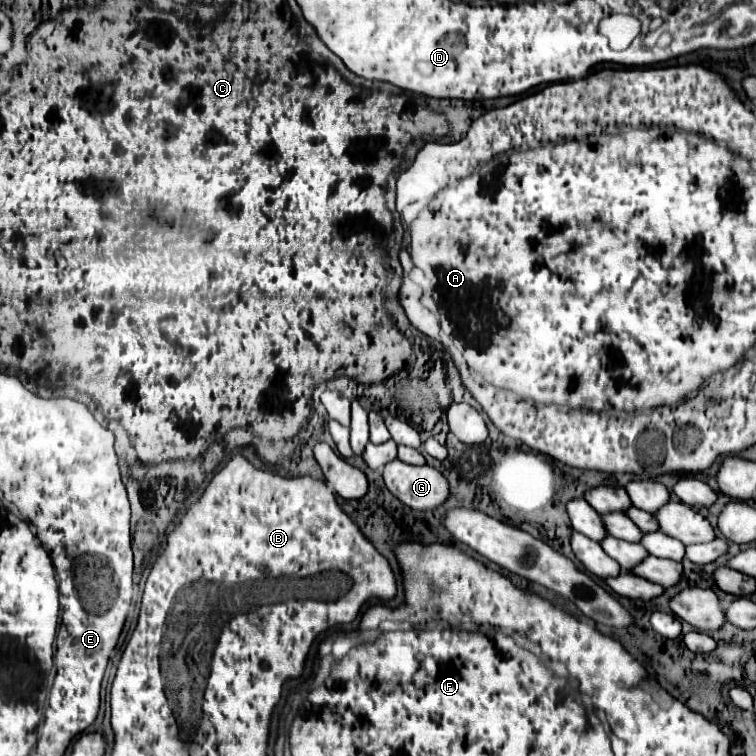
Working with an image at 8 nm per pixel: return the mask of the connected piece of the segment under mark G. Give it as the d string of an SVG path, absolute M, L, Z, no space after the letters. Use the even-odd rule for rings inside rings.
M399 459L391 461L383 469L387 489L405 505L417 511L435 509L449 495L447 479L429 465L407 465Z

